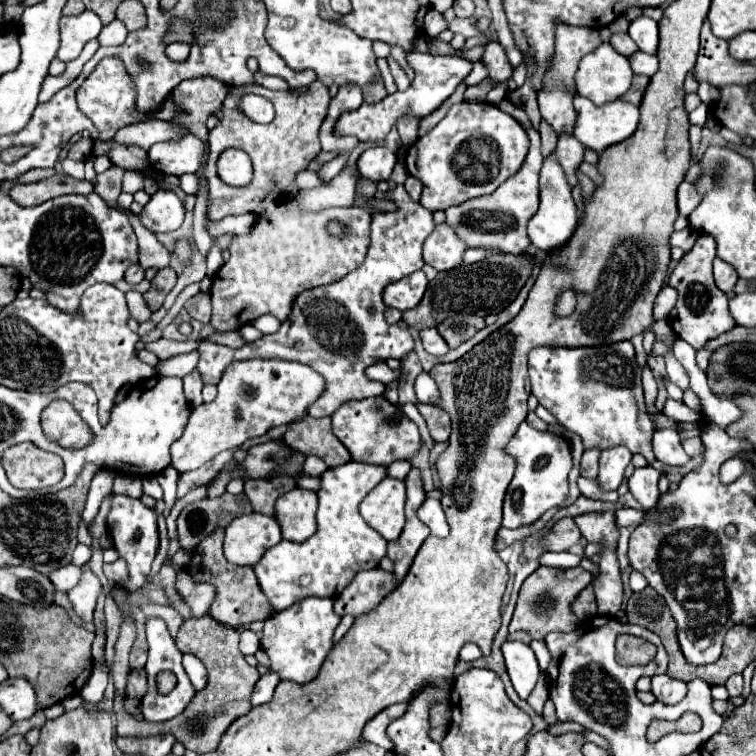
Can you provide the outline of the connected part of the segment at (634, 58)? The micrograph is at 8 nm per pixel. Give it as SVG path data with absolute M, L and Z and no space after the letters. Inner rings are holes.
M637 50L635 54L629 56L631 68L635 74L645 74L645 76L653 76L657 70L657 56L655 54L647 54Z

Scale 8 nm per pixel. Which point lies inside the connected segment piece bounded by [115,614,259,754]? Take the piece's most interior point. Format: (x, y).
(231, 680)

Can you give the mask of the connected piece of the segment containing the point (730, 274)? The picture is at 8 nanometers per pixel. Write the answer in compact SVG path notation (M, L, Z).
M715 258L715 262L713 262L713 274L715 274L717 288L723 290L727 296L731 296L735 284L737 284L737 278L739 278L737 272L735 272L735 268L731 264Z

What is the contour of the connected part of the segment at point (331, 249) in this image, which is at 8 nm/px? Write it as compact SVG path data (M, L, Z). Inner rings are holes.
M315 80L307 86L305 92L295 92L291 88L275 92L259 84L251 84L247 86L247 90L261 94L273 102L273 122L257 124L243 116L237 106L243 90L233 90L217 112L219 124L209 132L211 154L205 168L205 176L209 182L209 220L221 220L229 214L247 212L257 216L257 224L253 226L253 230L247 236L237 236L233 240L233 244L229 246L229 262L225 262L213 278L211 326L219 332L237 330L247 322L253 322L261 314L273 314L283 322L289 316L291 300L295 300L301 290L341 280L345 274L363 264L367 248L371 244L371 214L367 210L329 208L321 212L302 212L295 200L295 174L321 152L317 134L329 104L327 86ZM231 146L245 150L253 158L253 180L247 186L229 186L215 172L215 162L219 154ZM333 218L349 228L345 238L335 238L325 232L325 224Z

